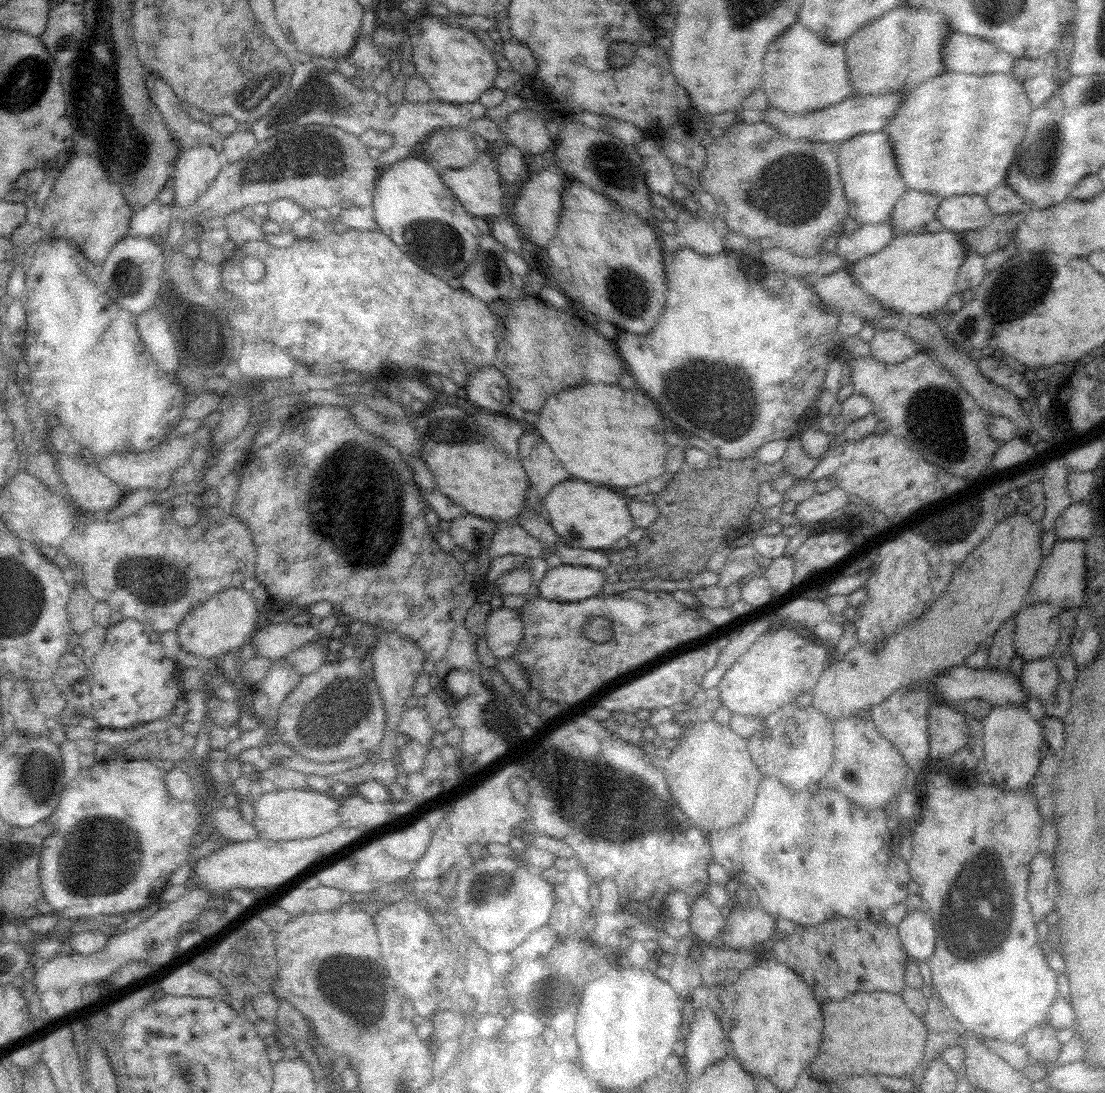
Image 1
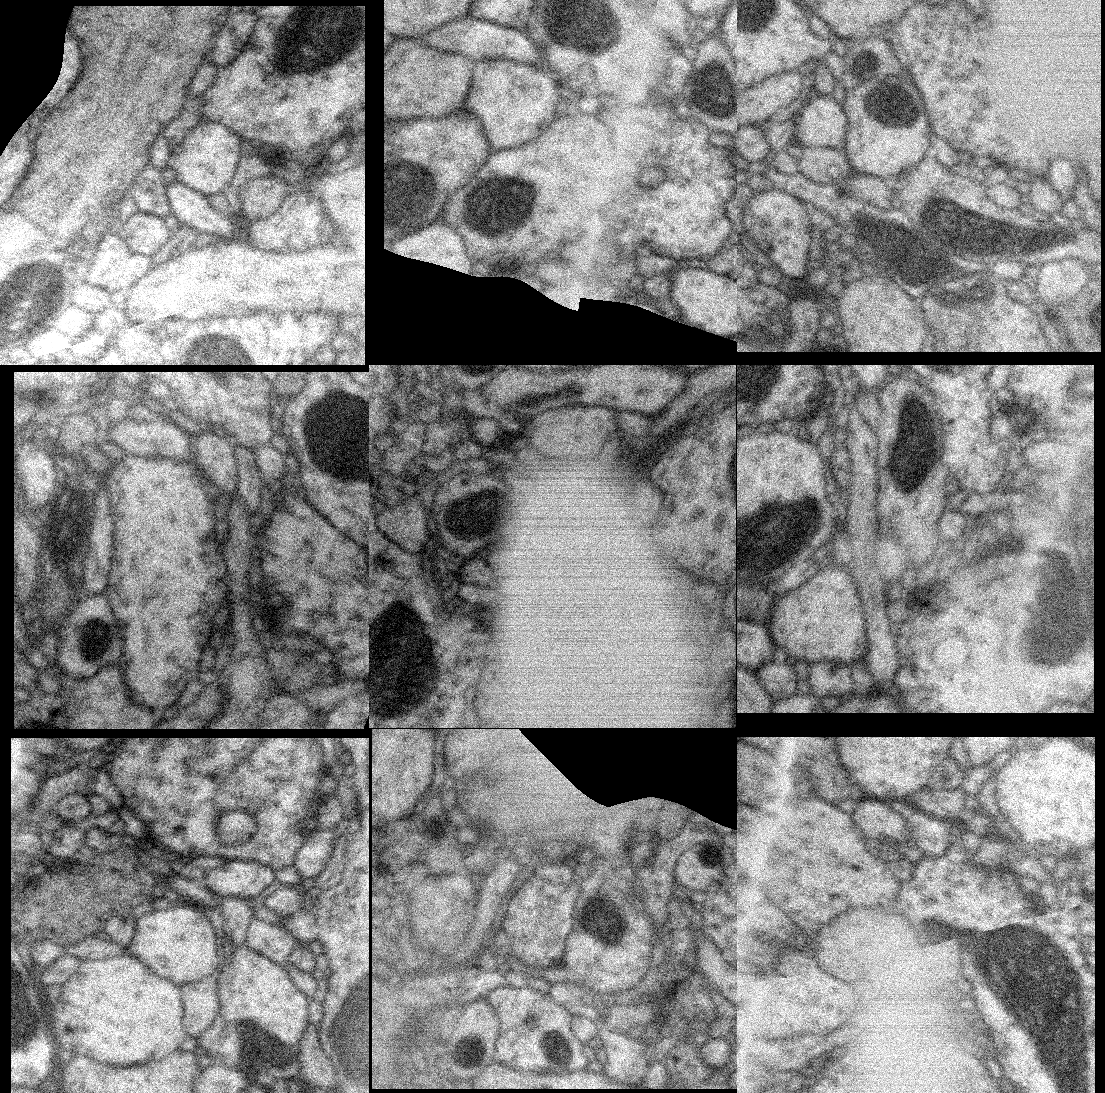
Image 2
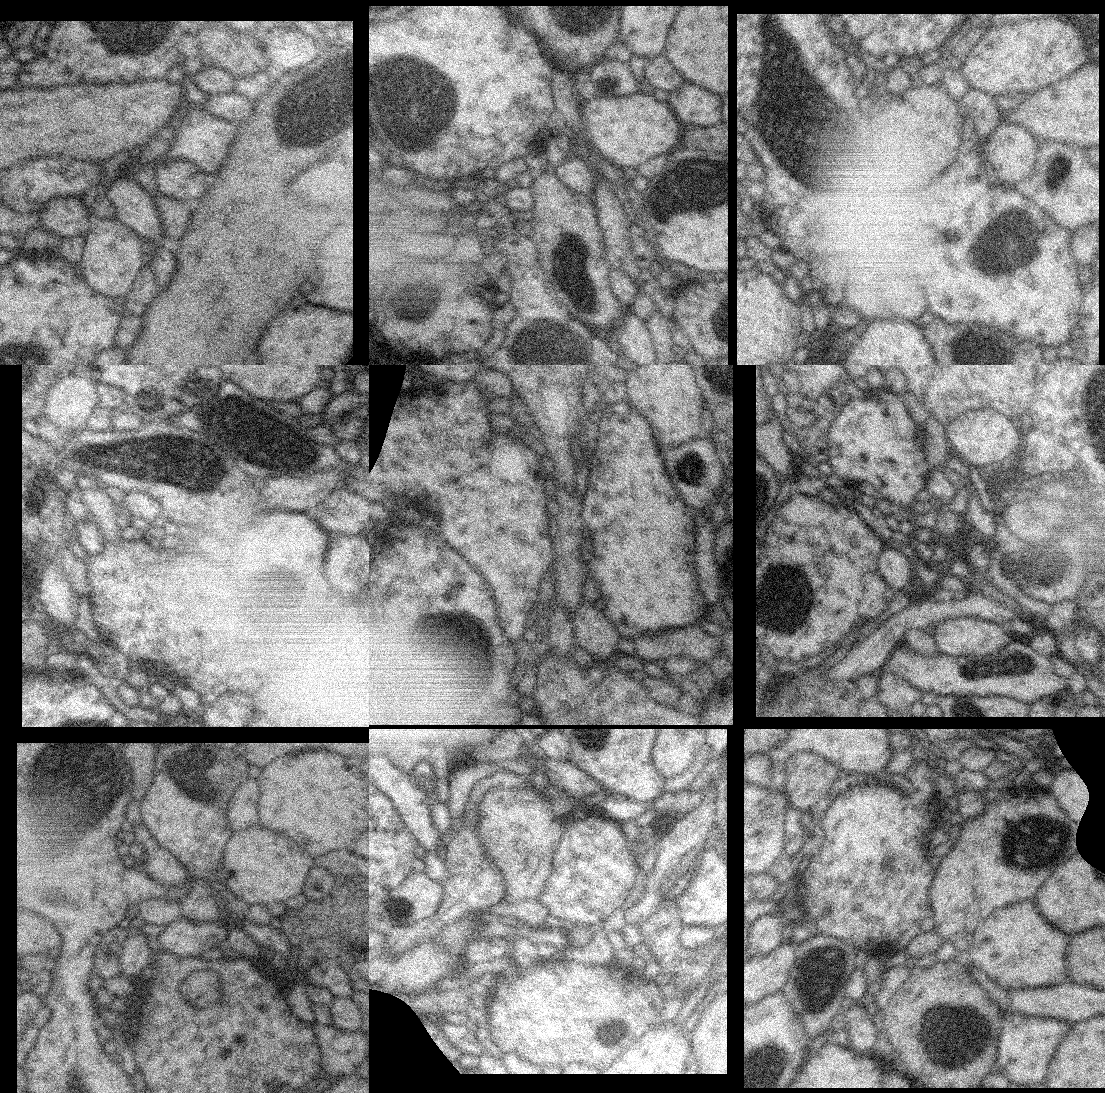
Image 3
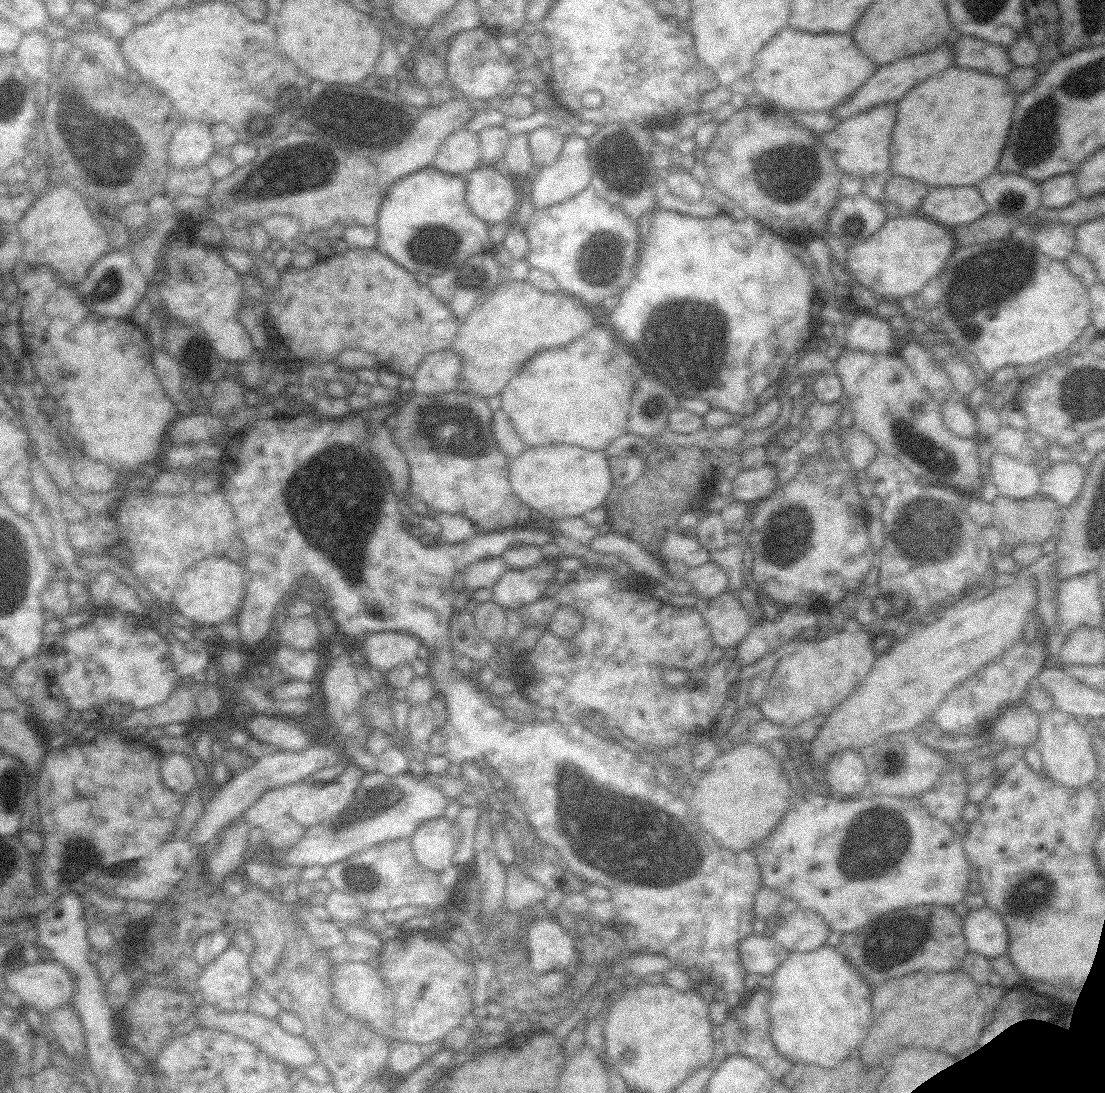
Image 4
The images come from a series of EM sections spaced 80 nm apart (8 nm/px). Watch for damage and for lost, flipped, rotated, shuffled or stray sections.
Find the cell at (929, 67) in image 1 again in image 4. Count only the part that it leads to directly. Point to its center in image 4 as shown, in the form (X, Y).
(908, 19)

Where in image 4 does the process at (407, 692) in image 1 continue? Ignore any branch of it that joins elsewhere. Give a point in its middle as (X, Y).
(386, 651)

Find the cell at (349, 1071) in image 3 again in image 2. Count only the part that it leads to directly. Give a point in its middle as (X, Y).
(83, 779)

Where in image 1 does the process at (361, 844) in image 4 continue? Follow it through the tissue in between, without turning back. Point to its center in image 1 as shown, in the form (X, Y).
(261, 864)

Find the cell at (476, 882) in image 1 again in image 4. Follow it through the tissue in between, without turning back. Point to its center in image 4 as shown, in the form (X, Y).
(550, 948)

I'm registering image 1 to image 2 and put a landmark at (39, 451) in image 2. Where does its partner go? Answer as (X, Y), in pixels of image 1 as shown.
(268, 369)

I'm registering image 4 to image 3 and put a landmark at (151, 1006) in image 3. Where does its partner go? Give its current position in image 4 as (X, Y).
(529, 661)

